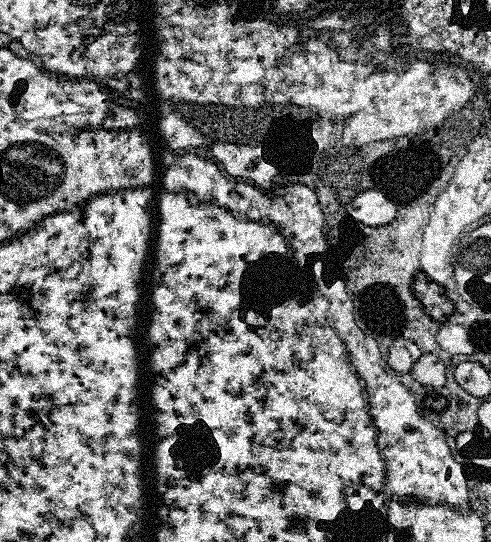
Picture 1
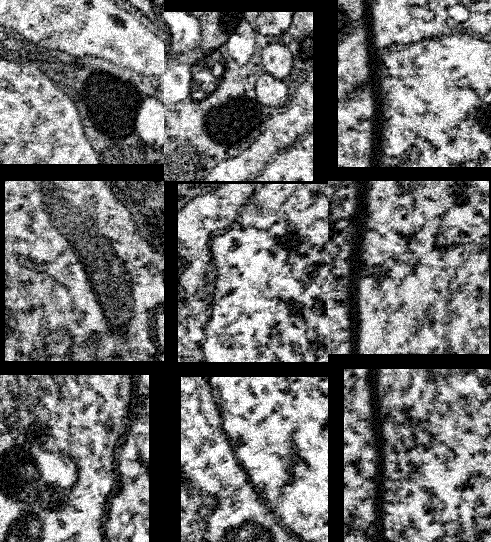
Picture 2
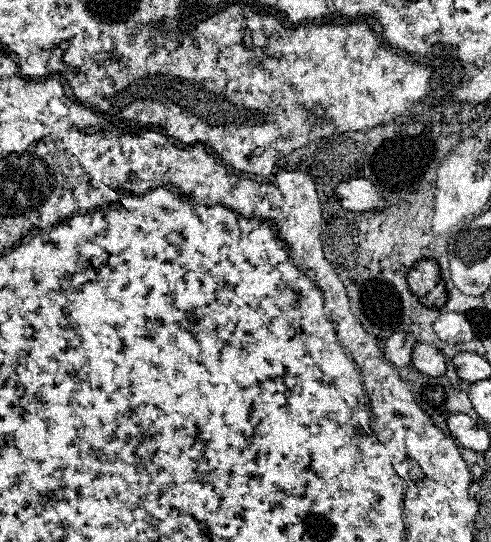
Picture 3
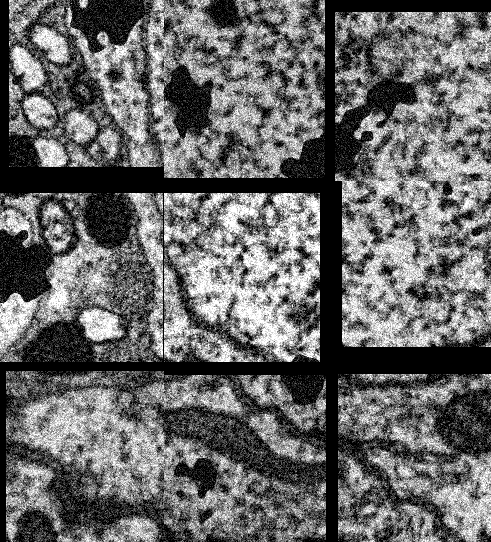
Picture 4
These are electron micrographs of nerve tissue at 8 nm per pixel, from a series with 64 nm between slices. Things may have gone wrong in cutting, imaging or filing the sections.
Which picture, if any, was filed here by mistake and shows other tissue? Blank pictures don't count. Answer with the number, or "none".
none

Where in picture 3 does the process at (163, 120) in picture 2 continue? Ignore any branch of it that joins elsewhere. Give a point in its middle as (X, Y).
(362, 195)

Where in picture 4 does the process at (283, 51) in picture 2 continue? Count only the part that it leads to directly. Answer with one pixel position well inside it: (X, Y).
(80, 127)

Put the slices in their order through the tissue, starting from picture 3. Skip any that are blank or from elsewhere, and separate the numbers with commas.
3, 4, 1, 2

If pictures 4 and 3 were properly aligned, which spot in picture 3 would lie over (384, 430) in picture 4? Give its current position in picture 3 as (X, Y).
(84, 143)

